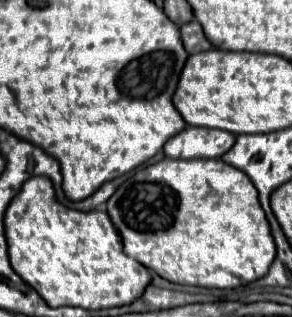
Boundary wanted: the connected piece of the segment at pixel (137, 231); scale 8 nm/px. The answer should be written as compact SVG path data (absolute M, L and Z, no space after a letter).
M164 158L156 164L150 164L142 170L136 170L126 182L122 182L116 192L106 200L106 212L110 216L110 220L114 222L122 244L124 244L124 252L126 256L138 260L140 264L144 264L146 268L150 268L150 272L166 278L168 282L174 284L182 284L182 286L202 286L202 288L238 288L242 284L254 282L258 278L262 278L266 274L266 268L270 268L270 260L274 260L274 240L270 240L270 226L266 220L266 214L262 210L262 206L258 204L258 192L256 188L250 184L250 178L244 172L238 172L238 168L222 162L222 160L214 160L214 158L198 158L198 160L170 160Z

